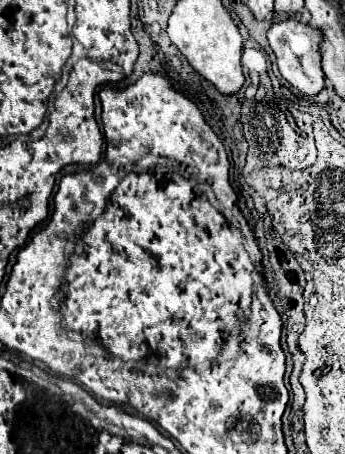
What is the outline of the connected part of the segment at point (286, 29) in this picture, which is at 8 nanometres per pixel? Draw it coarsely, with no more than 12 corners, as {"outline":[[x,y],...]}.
{"outline":[[295,18],[267,32],[281,76],[301,94],[325,86],[321,34]]}

